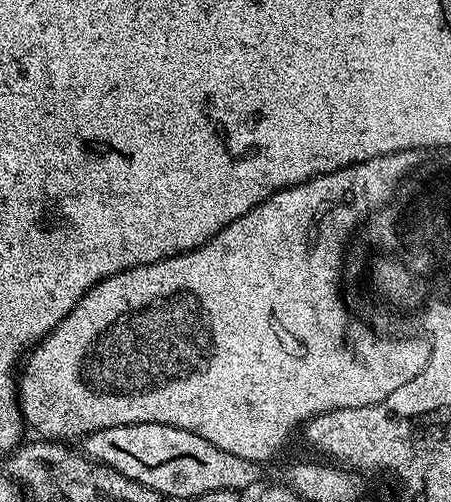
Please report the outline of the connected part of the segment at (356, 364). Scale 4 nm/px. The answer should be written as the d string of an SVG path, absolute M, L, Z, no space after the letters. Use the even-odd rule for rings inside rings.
M395 151L382 157L374 157L370 161L343 167L334 173L315 175L305 183L274 192L266 201L250 209L250 213L238 217L238 221L226 225L226 229L222 229L213 239L200 247L195 247L193 251L172 255L169 259L157 263L131 267L122 273L114 273L98 285L94 285L84 294L82 301L78 301L74 309L70 309L68 316L31 348L27 356L28 364L26 359L19 372L18 398L25 424L40 434L37 436L48 441L72 441L68 439L74 438L75 435L83 437L89 435L91 431L131 423L174 425L178 429L198 433L198 437L206 437L210 445L218 445L218 449L226 449L226 453L234 453L234 457L246 457L246 461L264 465L267 459L274 458L287 445L295 427L296 430L303 428L304 424L316 415L347 407L370 405L390 397L390 393L394 393L394 389L398 389L400 383L410 381L416 375L417 368L412 367L412 358L418 355L418 349L402 341L385 338L384 347L376 351L375 333L362 320L355 319L340 300L340 271L342 275L342 260L346 255L346 240L349 238L348 230L359 221L360 215L371 216L384 206L390 197L388 175L398 174L407 163L415 164L416 158L418 159L417 152ZM376 355L380 358L380 367L384 370L385 376L382 372L375 371Z

